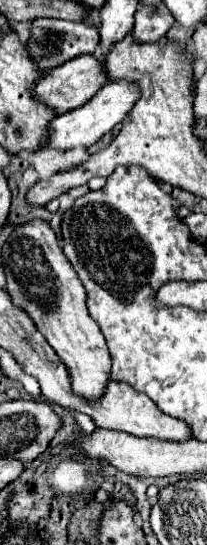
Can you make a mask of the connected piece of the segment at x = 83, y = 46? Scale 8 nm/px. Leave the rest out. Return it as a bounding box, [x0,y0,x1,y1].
[26,19,100,71]

